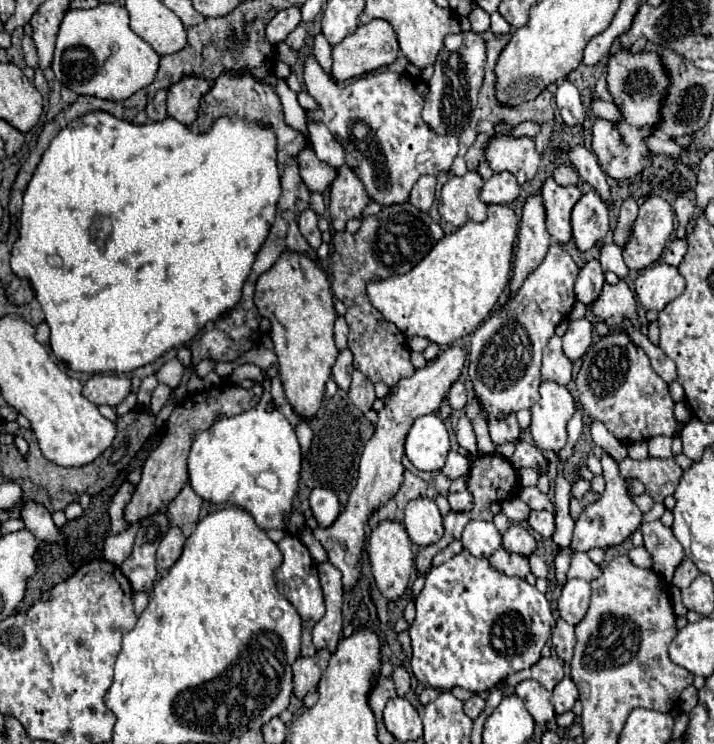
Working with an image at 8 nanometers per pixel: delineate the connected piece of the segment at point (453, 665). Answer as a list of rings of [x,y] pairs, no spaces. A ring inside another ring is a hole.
[[[462,550],[448,562],[428,570],[424,590],[416,598],[416,620],[408,630],[414,648],[412,672],[422,684],[438,690],[460,686],[470,692],[484,692],[494,688],[508,674],[536,664],[540,660],[540,650],[550,638],[550,628],[550,604],[536,586],[530,586],[520,578],[508,578],[502,572],[494,572],[486,558],[474,558]]]

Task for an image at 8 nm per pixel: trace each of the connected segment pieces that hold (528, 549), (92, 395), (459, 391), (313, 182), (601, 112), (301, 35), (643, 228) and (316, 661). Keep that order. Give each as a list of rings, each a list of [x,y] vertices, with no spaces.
[[[512,524],[508,528],[508,532],[504,534],[502,548],[508,550],[508,552],[514,552],[514,554],[520,554],[520,556],[528,558],[530,554],[536,552],[536,540],[526,528],[522,528],[518,524]]]
[[[94,374],[84,384],[82,394],[96,406],[108,404],[116,408],[130,394],[130,378],[116,374]]]
[[[454,382],[450,392],[448,392],[448,402],[452,406],[452,410],[462,410],[466,406],[466,390],[464,390],[464,384],[462,382]]]
[[[306,146],[298,154],[298,164],[300,164],[300,176],[310,192],[324,192],[336,178],[334,168],[318,160],[316,152],[312,152],[310,146]]]
[[[592,100],[590,106],[592,106],[592,110],[594,110],[594,114],[596,114],[598,118],[604,118],[604,120],[608,120],[608,122],[612,122],[612,124],[622,122],[622,110],[620,110],[620,106],[618,106],[616,102]]]
[[[298,26],[288,38],[286,38],[286,44],[292,48],[292,50],[300,50],[304,46],[304,38],[306,38],[306,30],[304,26]]]
[[[650,196],[642,206],[632,228],[632,238],[622,250],[624,262],[632,270],[648,268],[662,254],[668,238],[674,232],[674,210],[660,198]]]
[[[326,649],[318,650],[313,657],[297,658],[292,664],[294,696],[304,698],[308,692],[314,692],[317,689],[330,658],[331,653]]]

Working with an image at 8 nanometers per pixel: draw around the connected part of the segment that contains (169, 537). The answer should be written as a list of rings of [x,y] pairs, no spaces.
[[[170,526],[170,530],[166,532],[166,536],[162,538],[160,546],[158,546],[158,566],[162,570],[168,570],[178,558],[180,558],[180,552],[184,548],[184,542],[186,542],[186,536],[184,532],[180,530],[180,526]]]

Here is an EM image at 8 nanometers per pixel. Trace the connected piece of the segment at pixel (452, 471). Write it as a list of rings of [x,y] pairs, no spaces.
[[[450,452],[448,458],[446,458],[446,464],[444,464],[442,472],[444,472],[448,478],[456,480],[456,478],[460,478],[460,476],[466,476],[466,474],[468,474],[468,468],[470,468],[470,464],[468,464],[468,458],[466,458],[466,456],[462,456],[462,454],[458,454],[458,452]]]

